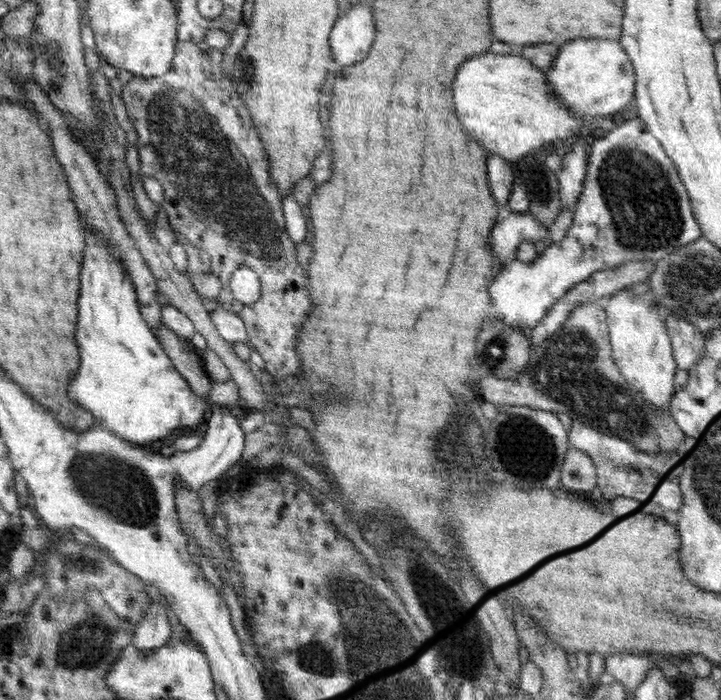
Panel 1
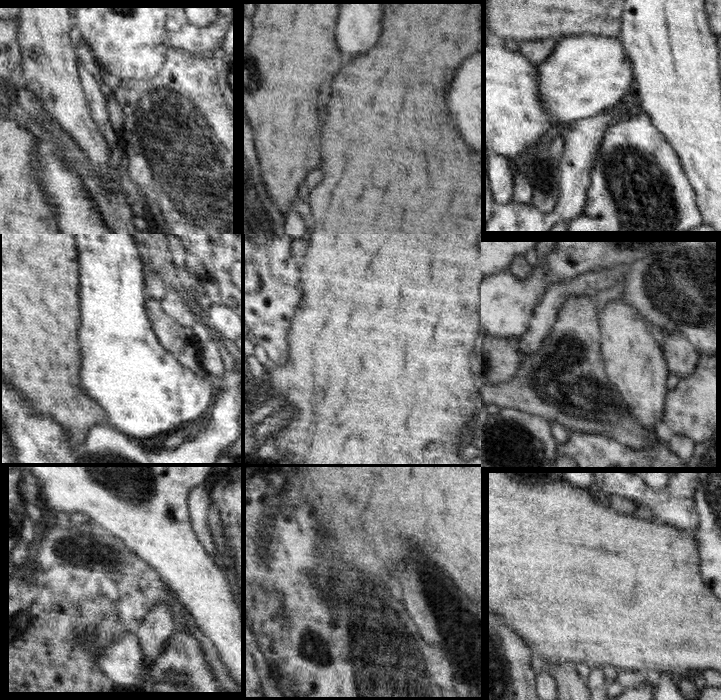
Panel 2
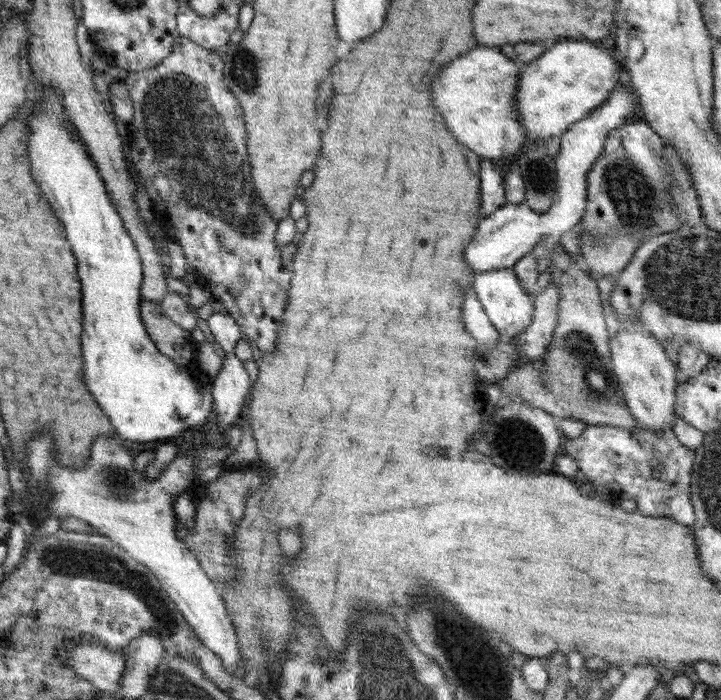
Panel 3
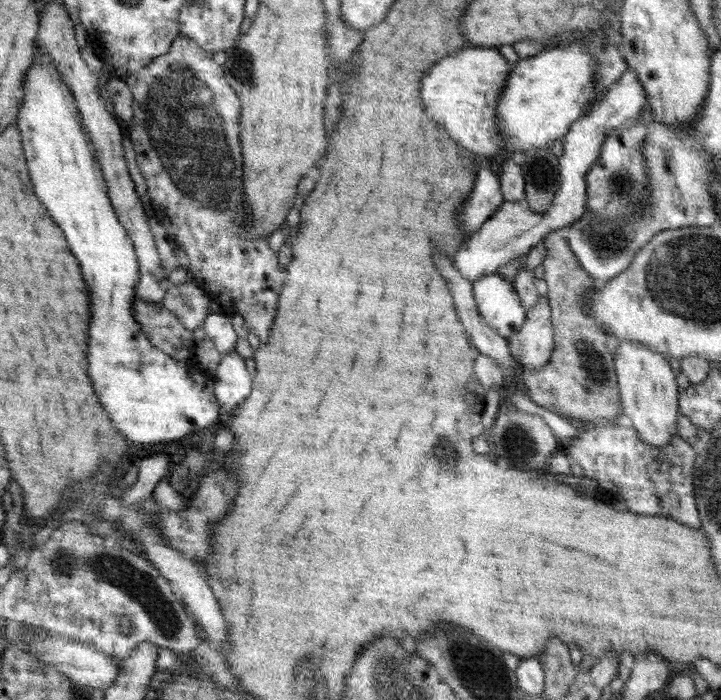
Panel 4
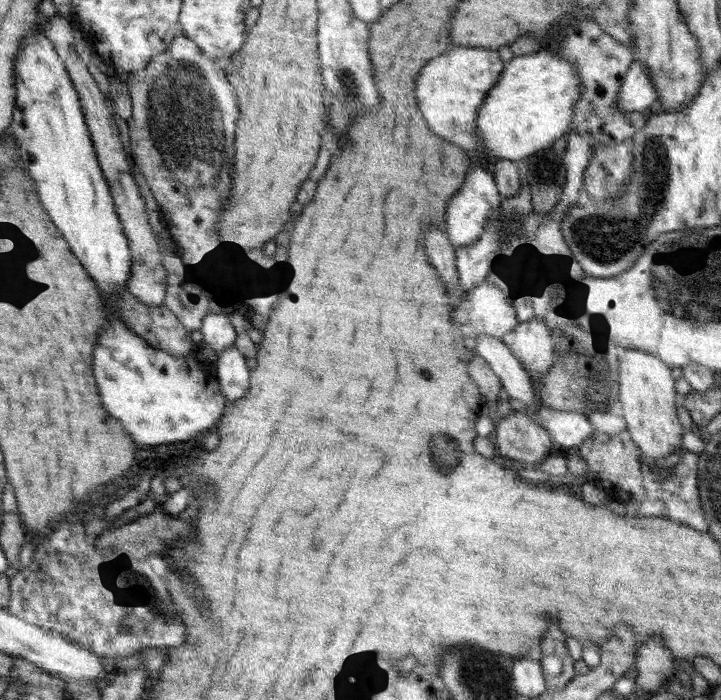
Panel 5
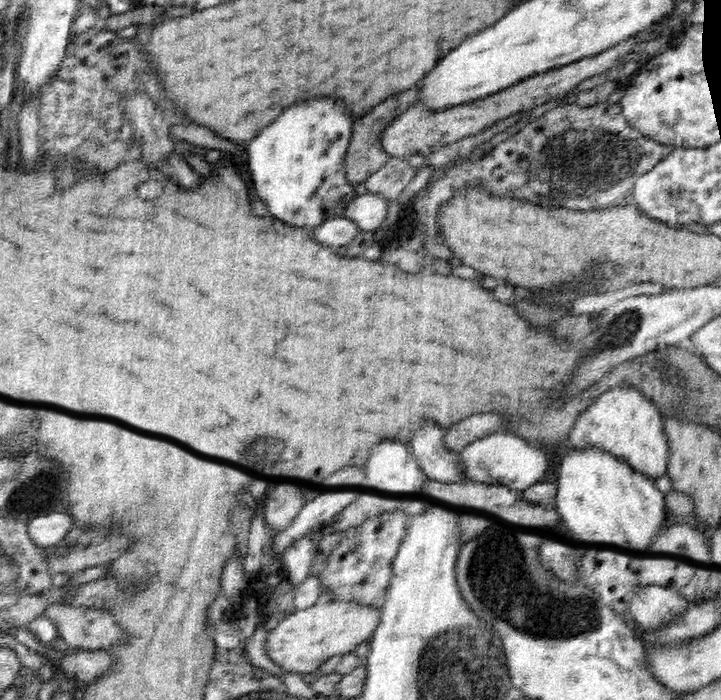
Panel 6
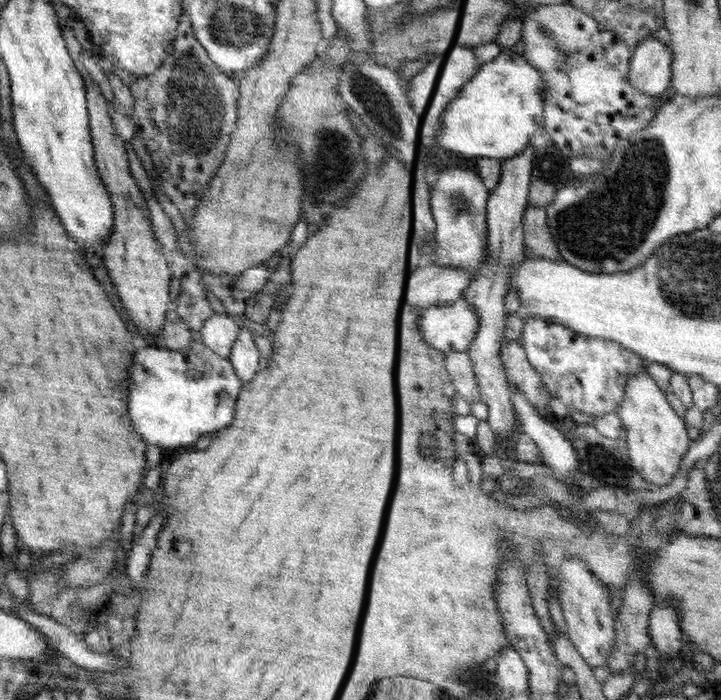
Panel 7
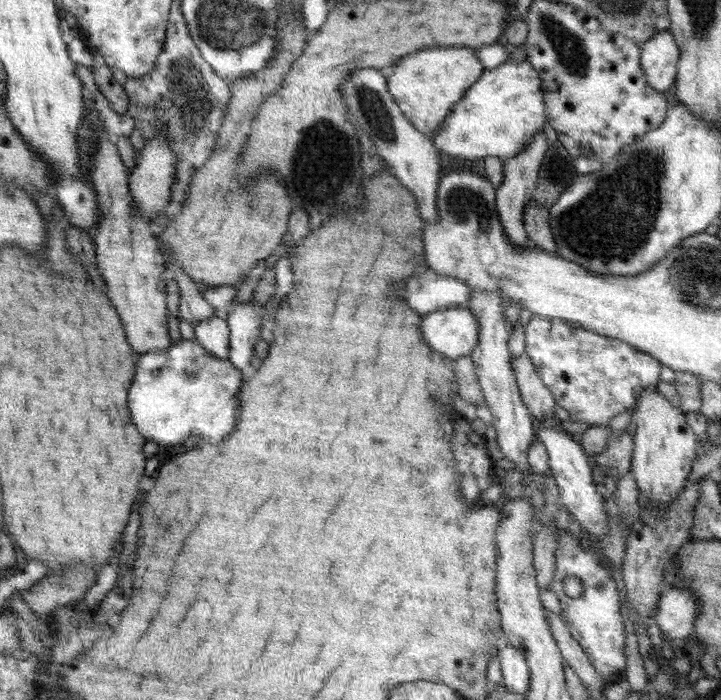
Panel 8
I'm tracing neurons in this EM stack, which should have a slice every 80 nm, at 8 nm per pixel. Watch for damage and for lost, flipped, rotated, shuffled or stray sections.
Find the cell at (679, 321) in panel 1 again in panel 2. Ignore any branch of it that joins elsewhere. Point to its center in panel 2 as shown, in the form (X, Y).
(681, 358)

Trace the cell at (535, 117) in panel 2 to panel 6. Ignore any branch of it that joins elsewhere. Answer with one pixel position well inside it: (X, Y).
(625, 424)

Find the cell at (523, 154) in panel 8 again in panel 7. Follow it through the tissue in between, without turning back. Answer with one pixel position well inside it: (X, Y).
(507, 203)

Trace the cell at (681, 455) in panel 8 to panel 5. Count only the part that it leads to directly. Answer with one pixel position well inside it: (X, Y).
(648, 400)

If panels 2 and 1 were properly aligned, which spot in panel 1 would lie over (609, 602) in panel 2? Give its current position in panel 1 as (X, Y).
(595, 588)

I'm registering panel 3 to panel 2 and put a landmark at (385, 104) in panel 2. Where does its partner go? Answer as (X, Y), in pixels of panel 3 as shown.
(382, 101)

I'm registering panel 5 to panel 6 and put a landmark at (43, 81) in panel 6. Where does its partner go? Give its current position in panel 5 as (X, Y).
(65, 646)

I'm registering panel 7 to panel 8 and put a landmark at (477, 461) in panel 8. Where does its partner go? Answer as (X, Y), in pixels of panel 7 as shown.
(465, 458)

